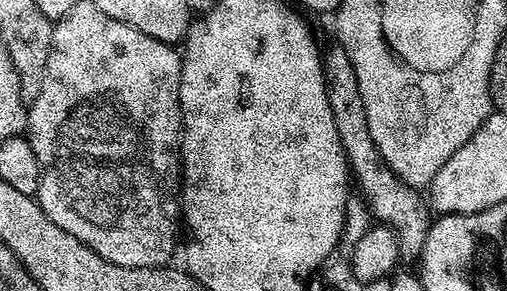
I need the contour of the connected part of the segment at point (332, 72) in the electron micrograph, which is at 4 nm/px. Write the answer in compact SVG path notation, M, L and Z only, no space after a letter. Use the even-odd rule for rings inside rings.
M337 41L322 52L323 78L325 79L329 105L333 110L333 121L341 138L342 147L346 152L348 166L361 185L367 203L380 224L385 224L399 234L399 250L404 255L416 256L422 252L431 215L414 186L405 184L390 168L383 164L383 157L377 151L369 134L365 105L362 102L360 84L357 83L356 71L353 70L352 60L343 45Z

